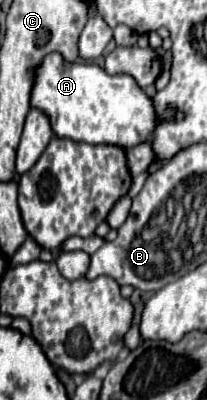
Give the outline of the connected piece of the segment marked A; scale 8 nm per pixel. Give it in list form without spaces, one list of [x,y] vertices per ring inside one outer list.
[[[47,55],[39,67],[39,75],[35,77],[35,91],[31,91],[31,107],[37,107],[49,115],[53,133],[57,137],[83,141],[89,145],[115,145],[125,151],[141,143],[151,143],[153,131],[161,123],[161,119],[155,115],[153,97],[149,97],[131,75],[109,75],[95,63],[67,65],[61,55]]]

